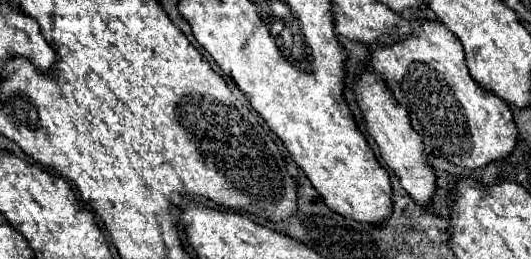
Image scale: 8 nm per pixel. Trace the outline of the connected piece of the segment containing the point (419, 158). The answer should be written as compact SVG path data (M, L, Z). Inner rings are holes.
M363 73L359 77L357 87L355 87L355 95L357 95L359 107L363 111L367 131L377 141L381 157L393 169L393 173L399 177L401 187L411 195L411 199L417 205L421 205L423 209L427 209L435 197L437 175L435 175L435 169L427 163L427 157L423 151L423 141L415 133L415 129L411 127L407 111L401 105L397 105L395 97L389 93L387 85L381 81L379 75L373 75L373 73Z

